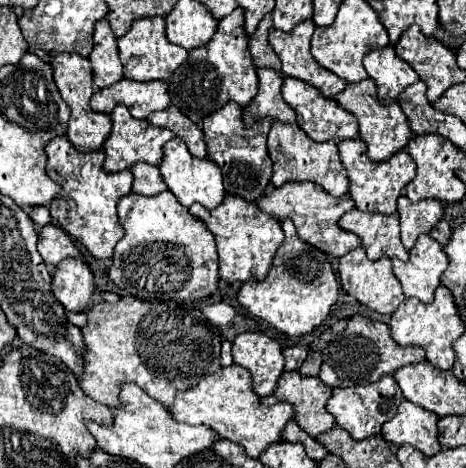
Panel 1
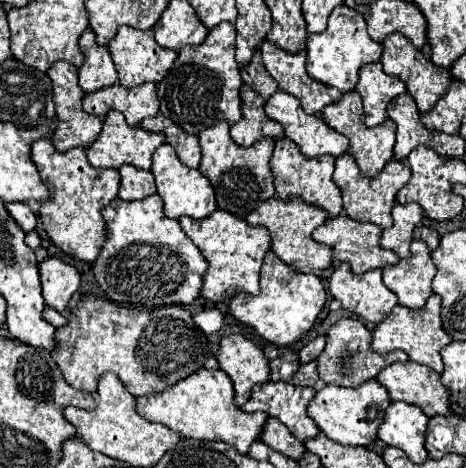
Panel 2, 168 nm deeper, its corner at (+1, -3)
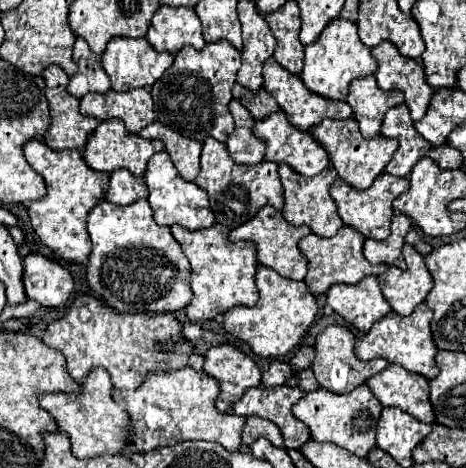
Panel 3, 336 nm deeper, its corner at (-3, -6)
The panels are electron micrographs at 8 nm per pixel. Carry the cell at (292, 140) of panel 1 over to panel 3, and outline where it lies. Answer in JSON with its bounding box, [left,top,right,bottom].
[278,166,344,238]

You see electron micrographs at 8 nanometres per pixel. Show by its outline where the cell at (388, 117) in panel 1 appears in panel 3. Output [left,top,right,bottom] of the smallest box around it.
[310,118,396,190]

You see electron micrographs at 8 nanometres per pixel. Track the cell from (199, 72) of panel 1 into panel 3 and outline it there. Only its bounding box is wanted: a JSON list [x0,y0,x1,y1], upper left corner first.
[150,42,240,142]

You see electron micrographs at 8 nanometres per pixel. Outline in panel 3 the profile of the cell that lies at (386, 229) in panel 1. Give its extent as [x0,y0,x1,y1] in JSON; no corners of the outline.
[298,226,388,296]

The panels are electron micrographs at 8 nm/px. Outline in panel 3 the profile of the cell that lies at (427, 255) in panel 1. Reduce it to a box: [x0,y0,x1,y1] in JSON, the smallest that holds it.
[378,244,432,316]

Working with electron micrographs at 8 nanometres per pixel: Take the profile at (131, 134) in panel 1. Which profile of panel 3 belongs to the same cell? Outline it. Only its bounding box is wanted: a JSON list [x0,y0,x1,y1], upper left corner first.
[82,120,164,176]

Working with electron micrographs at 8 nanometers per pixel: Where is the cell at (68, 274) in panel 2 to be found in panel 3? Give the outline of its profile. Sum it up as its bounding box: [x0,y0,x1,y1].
[22,254,74,308]

